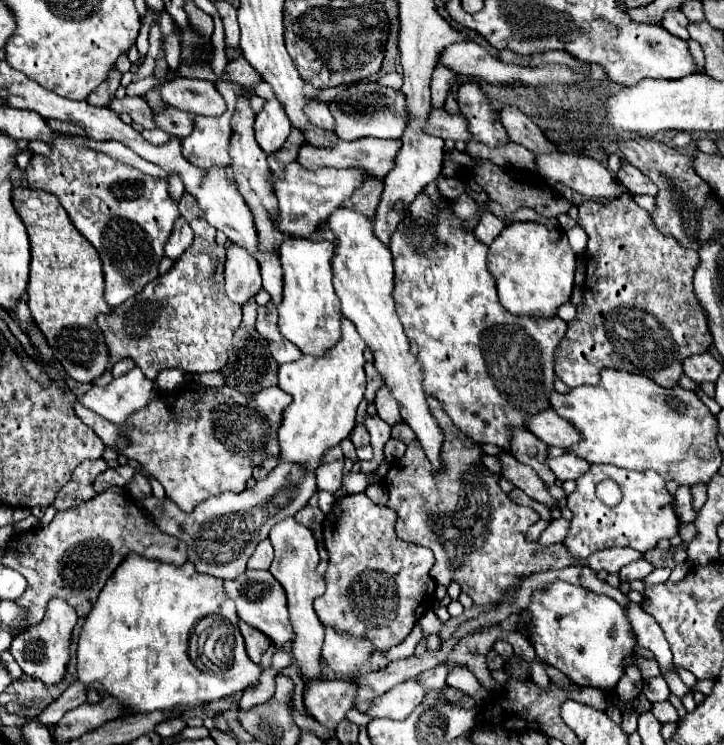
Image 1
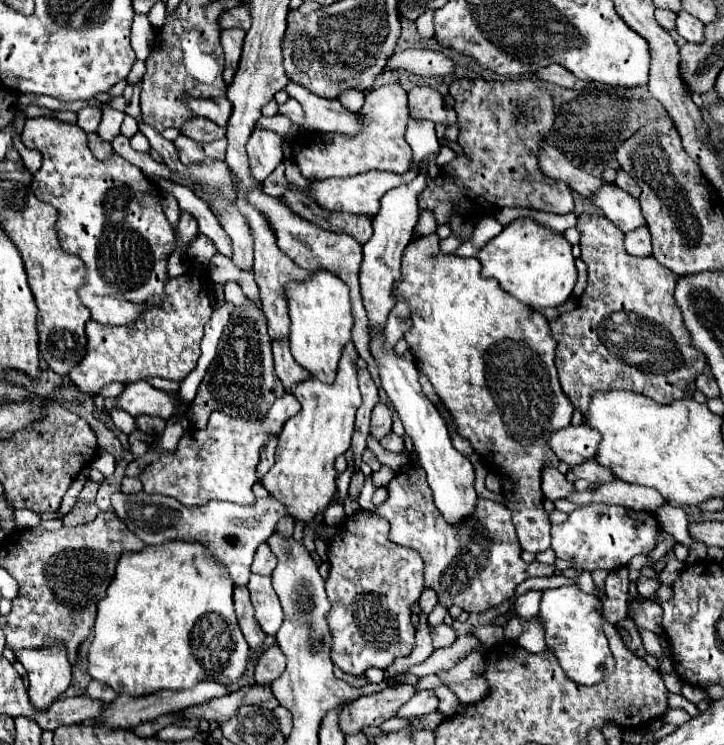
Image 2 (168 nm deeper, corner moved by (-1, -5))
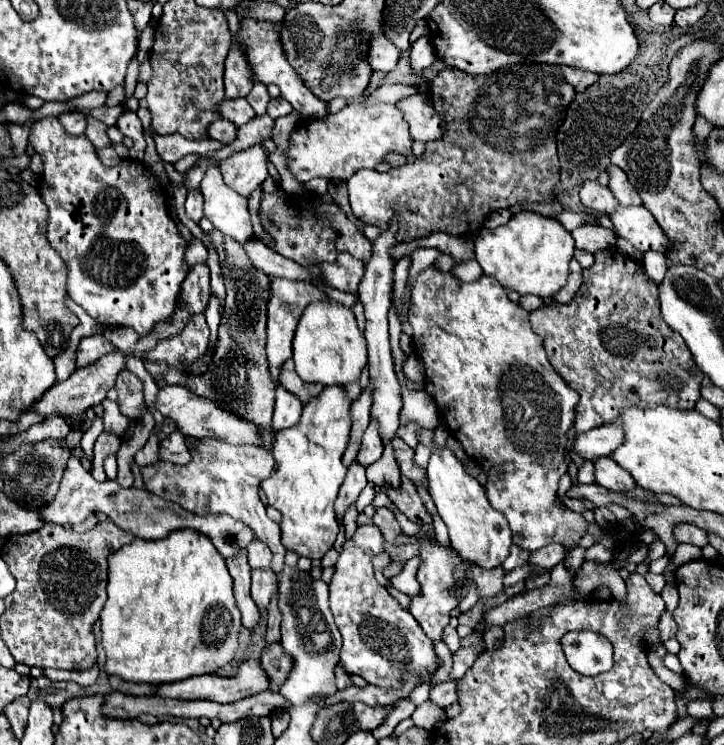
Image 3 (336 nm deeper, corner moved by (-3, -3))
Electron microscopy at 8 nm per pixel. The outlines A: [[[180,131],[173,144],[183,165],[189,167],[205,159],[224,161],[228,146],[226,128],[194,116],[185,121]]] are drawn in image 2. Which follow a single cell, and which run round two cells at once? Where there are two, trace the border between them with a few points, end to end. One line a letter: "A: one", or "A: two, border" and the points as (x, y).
A: two, border (181, 134), (198, 141), (211, 141), (225, 136)

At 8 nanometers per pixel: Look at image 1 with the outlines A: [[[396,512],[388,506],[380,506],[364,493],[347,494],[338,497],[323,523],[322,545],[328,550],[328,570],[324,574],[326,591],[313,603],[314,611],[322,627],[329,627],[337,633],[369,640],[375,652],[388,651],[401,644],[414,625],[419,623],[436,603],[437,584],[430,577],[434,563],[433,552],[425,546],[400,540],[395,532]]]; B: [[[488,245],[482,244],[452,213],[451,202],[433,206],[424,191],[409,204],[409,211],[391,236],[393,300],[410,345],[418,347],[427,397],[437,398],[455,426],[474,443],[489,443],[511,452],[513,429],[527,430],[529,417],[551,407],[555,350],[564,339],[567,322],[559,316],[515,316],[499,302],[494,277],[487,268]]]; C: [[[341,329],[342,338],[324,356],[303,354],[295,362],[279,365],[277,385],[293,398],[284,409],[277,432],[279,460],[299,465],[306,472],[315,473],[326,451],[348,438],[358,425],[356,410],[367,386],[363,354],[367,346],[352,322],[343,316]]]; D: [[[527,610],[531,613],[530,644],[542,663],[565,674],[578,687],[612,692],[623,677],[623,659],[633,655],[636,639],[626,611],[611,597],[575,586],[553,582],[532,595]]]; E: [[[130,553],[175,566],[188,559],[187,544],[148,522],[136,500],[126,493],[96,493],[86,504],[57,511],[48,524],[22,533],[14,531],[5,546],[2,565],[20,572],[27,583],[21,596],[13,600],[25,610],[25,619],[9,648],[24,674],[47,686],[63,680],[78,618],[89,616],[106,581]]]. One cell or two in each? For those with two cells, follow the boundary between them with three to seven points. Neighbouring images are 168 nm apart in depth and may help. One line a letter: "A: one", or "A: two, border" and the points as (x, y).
A: one
B: one
C: one
D: one
E: two, border (79, 616), (63, 599), (54, 598), (47, 605), (38, 623), (17, 632)

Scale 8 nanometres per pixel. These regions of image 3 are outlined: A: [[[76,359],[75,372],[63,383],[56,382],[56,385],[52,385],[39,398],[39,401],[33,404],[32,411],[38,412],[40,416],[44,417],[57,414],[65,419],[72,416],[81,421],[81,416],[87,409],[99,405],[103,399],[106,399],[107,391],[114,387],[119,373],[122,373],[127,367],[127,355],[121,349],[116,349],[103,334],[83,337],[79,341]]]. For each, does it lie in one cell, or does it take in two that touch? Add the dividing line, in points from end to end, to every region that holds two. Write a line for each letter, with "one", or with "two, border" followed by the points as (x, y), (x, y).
A: two, border (115, 349), (103, 354), (93, 363), (77, 368)

